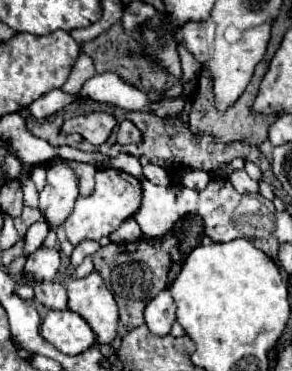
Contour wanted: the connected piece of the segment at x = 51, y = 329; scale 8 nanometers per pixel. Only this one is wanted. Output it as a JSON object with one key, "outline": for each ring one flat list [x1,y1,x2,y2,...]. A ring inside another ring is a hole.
{"outline":[[70,309,48,311,46,317,42,319,40,335,44,341,48,341,66,355,78,355,96,341,86,321,82,321,82,317,78,317]]}

